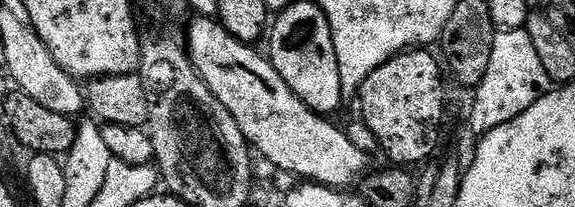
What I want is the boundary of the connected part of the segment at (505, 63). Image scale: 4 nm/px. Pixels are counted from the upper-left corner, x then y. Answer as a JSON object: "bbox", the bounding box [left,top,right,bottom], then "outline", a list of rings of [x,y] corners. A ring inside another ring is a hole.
{"bbox":[473,36,550,130],"outline":[[[519,36],[519,54],[511,52],[511,46],[504,40],[498,41],[493,47],[487,76],[475,90],[477,99],[473,102],[473,118],[481,126],[497,130],[515,121],[520,114],[528,115],[542,101],[541,93],[550,86],[547,72],[543,72],[543,63],[539,61],[539,52],[535,52],[528,37]]]}

